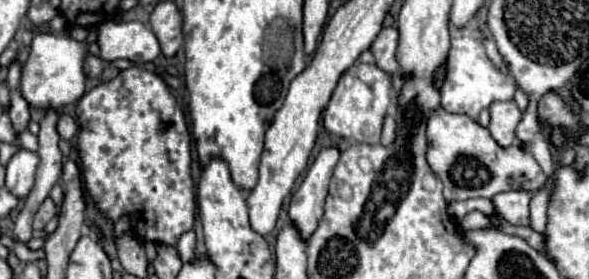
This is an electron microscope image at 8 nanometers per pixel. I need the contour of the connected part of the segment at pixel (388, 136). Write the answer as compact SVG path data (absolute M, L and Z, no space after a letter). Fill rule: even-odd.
M388 113L382 123L382 143L390 145L394 143L394 139L396 139L396 121L394 121L394 115Z

